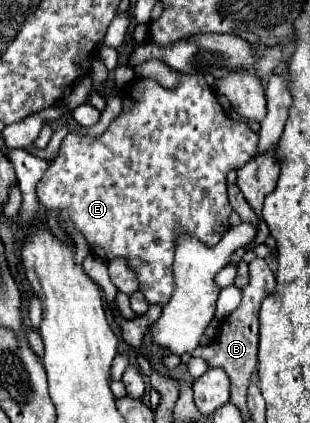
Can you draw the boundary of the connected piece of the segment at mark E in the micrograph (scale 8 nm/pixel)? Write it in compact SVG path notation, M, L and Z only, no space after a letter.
M181 75L179 83L175 89L165 89L159 85L157 79L153 77L137 77L133 79L123 91L121 91L121 99L123 99L123 111L115 117L115 121L109 125L109 129L99 137L99 139L89 139L89 137L81 137L81 135L67 135L59 157L55 157L49 165L49 169L45 171L45 175L41 177L39 185L37 185L37 197L39 203L45 209L57 209L63 217L71 219L75 223L75 227L85 235L85 239L91 245L91 251L103 259L103 261L113 261L117 257L125 259L129 263L131 269L135 269L137 279L139 279L139 291L145 295L147 305L165 305L173 293L173 275L171 275L171 261L173 261L173 237L177 233L189 233L193 237L197 237L199 241L203 241L205 245L213 247L219 243L219 239L225 235L225 231L229 229L229 215L233 213L229 199L227 199L227 173L233 169L243 167L247 161L251 161L257 153L257 133L253 133L247 123L235 123L231 121L223 107L219 105L215 91L207 85L203 75Z

